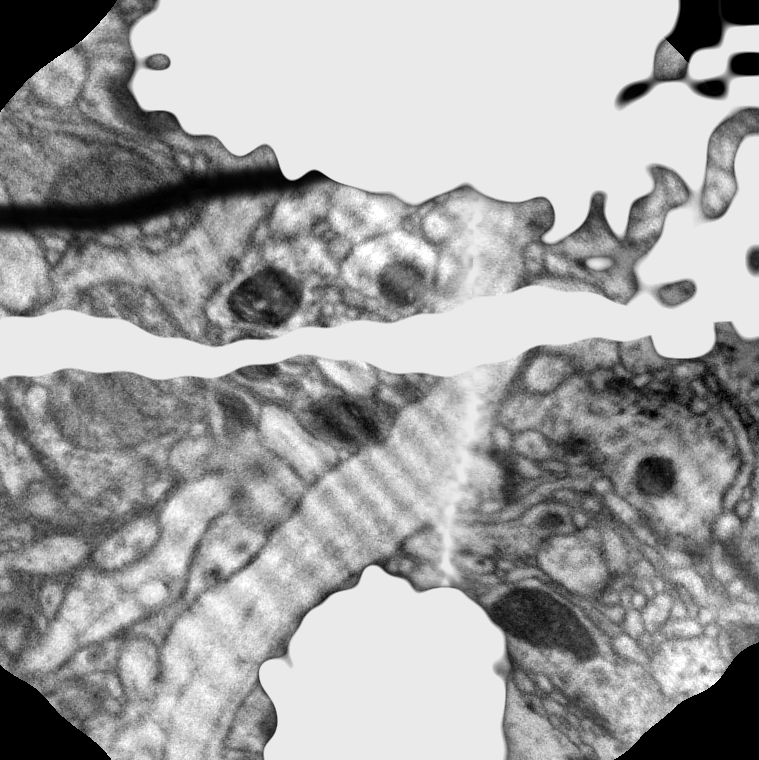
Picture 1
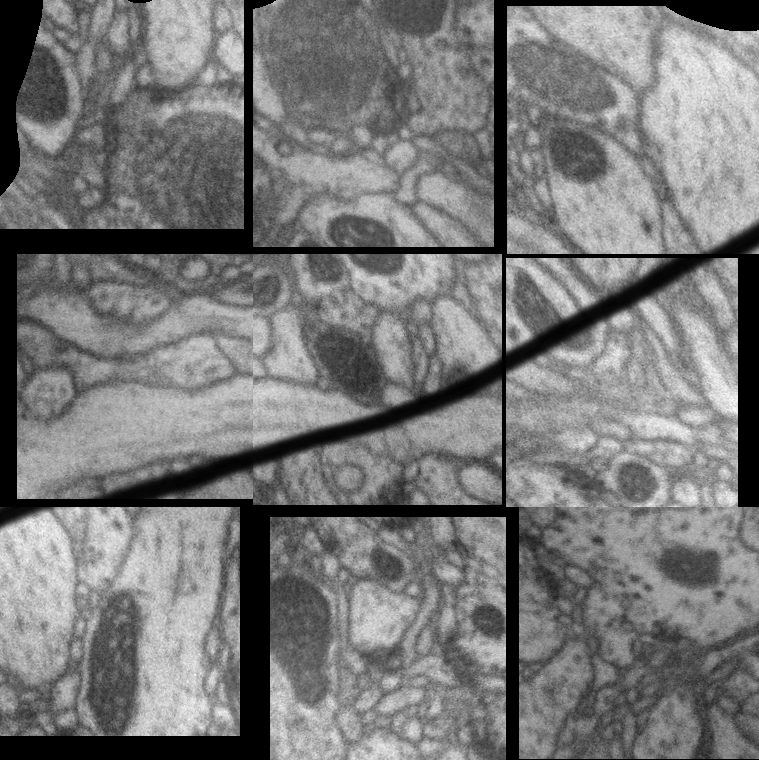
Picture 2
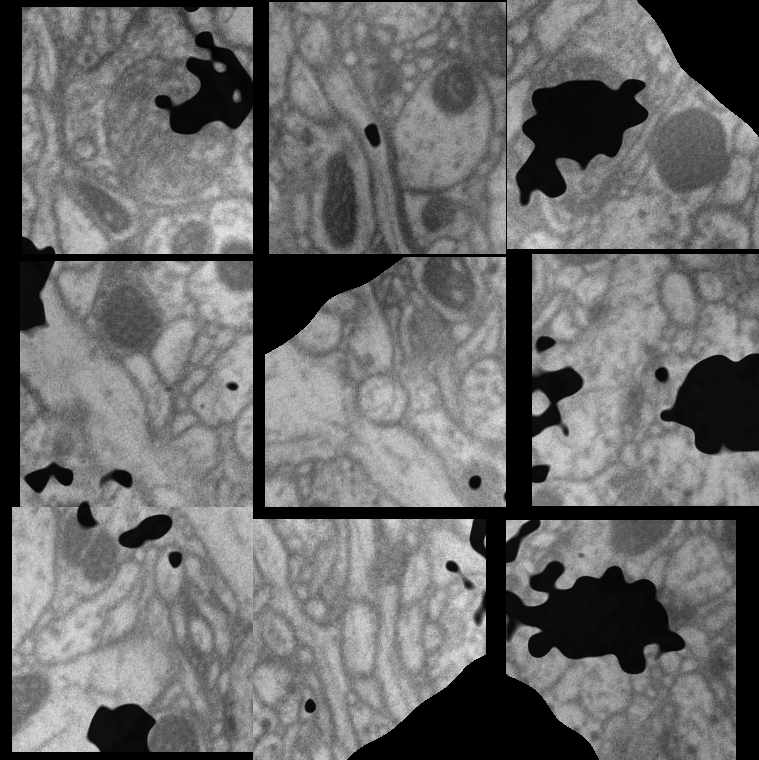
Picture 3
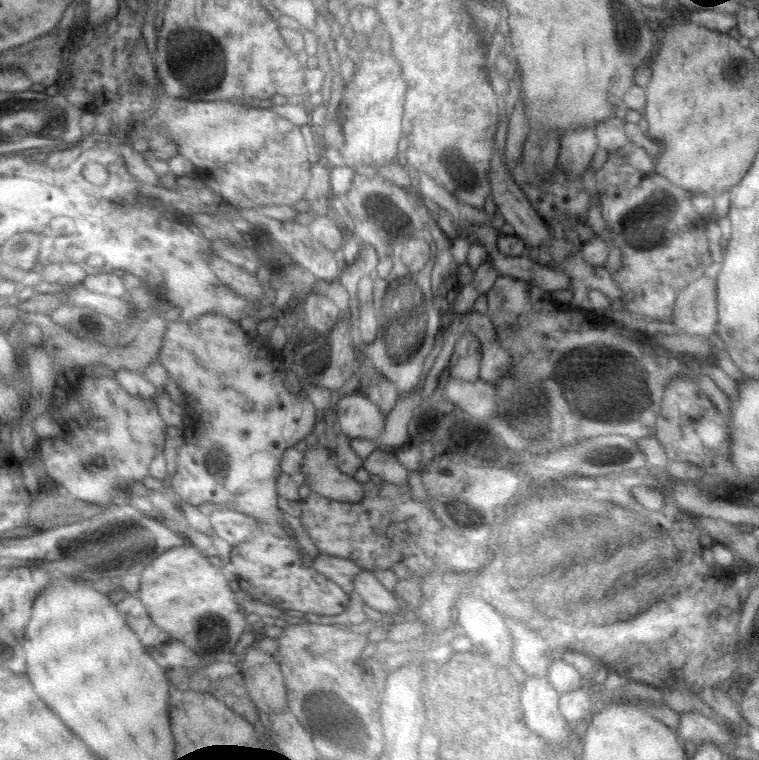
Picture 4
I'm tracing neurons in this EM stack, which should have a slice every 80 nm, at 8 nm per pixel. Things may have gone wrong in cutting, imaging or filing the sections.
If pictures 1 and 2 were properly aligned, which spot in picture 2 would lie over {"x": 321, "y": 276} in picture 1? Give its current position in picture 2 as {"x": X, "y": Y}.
{"x": 425, "y": 282}

